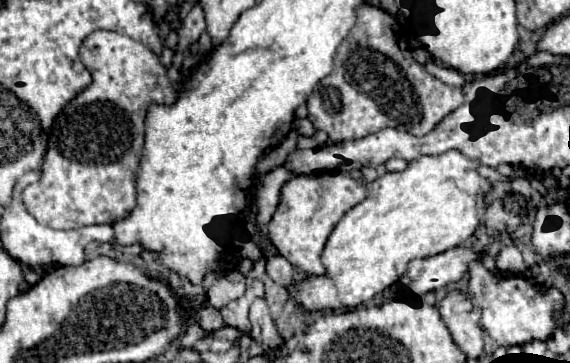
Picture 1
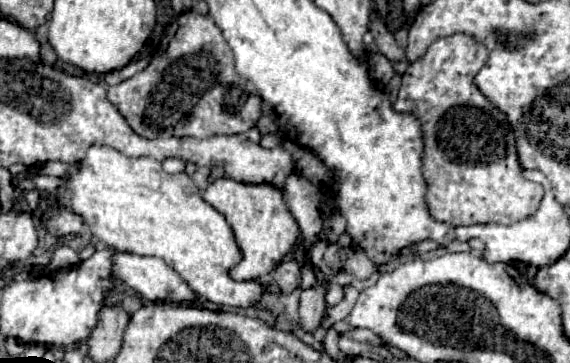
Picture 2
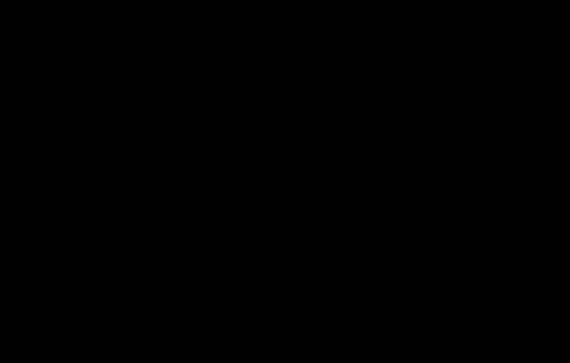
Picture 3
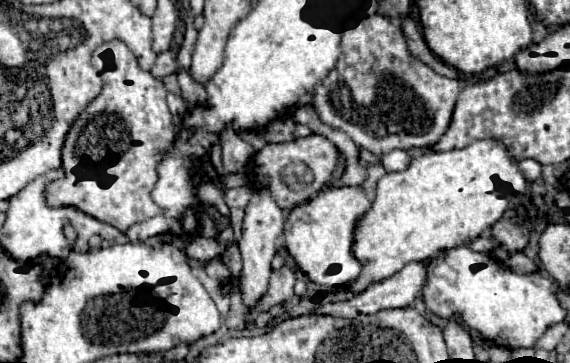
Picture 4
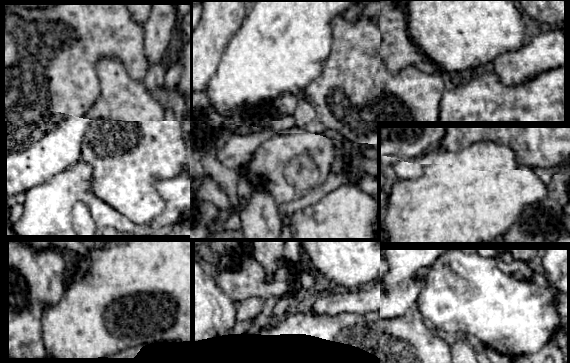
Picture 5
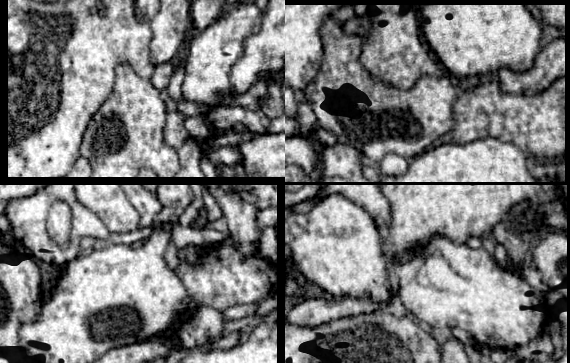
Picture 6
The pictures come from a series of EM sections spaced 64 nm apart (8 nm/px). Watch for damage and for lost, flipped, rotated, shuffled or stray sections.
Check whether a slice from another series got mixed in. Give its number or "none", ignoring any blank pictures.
none

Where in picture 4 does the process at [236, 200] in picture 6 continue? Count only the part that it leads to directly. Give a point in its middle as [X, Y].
[264, 222]

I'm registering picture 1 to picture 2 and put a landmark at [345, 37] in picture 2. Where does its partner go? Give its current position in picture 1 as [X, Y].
[224, 37]

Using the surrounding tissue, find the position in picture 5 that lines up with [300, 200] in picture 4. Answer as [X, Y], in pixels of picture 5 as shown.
[305, 197]

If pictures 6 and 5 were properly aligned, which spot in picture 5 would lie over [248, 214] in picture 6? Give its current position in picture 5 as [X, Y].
[261, 208]

